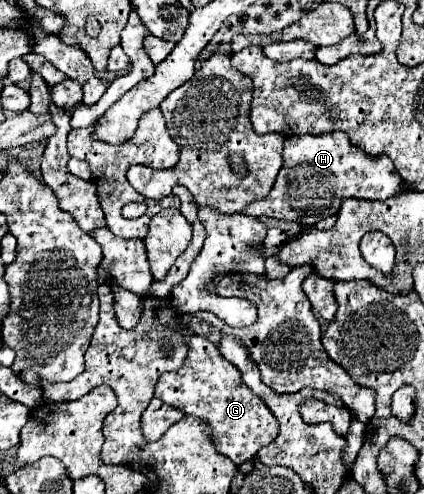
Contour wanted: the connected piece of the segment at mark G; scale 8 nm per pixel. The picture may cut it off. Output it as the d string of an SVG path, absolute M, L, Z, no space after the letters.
M193 335L189 341L185 365L179 371L163 373L159 377L155 397L175 409L181 409L185 415L205 421L213 431L215 449L237 465L253 459L257 451L271 443L277 435L279 423L269 407L245 383L241 383L239 369L225 357L217 357L217 347L199 335Z

